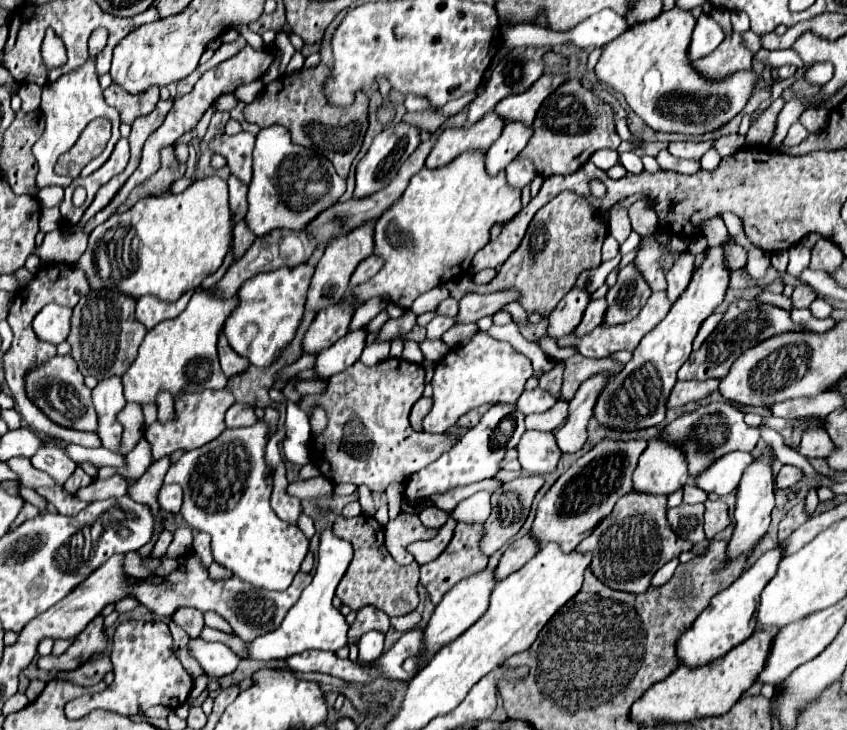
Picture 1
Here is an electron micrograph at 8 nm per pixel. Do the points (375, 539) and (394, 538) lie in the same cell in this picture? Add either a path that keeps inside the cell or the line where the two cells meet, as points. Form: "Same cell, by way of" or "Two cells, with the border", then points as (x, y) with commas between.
Two cells, with the border (384, 526), (385, 546), (393, 560), (400, 565), (407, 565), (414, 561)

